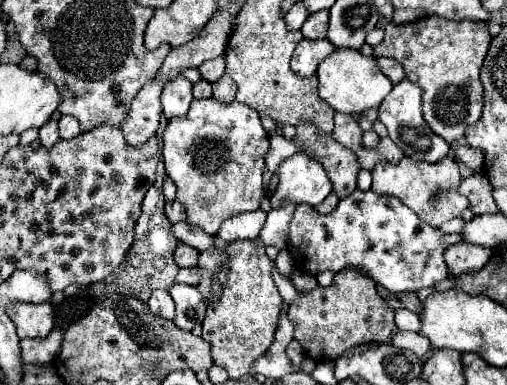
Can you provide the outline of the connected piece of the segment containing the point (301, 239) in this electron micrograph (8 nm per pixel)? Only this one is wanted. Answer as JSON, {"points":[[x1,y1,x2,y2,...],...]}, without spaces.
{"points":[[354,190,348,198,340,200,332,214,318,214,312,206,296,206,294,218,290,222,290,250,296,250,306,262,300,262,302,268,310,274,320,274,330,270,334,274,342,270,358,270,364,276,372,278,376,284,386,288,392,294,398,292,416,292,418,288,428,288,448,276,448,268,444,266,444,248,442,248,442,234,440,230,420,222,416,212,404,206,398,198,380,198,372,194,372,190,362,192]]}

